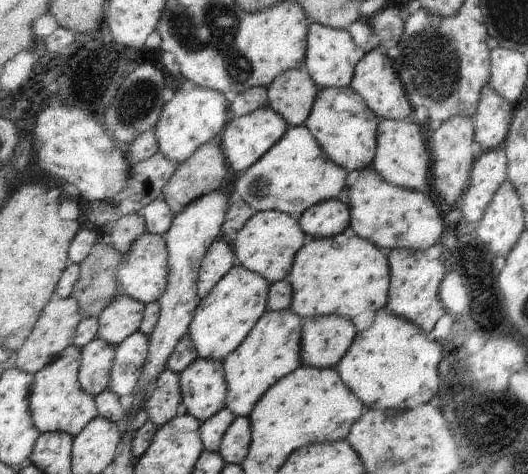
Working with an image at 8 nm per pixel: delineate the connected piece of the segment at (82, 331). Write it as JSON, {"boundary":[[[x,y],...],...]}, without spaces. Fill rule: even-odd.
{"boundary":[[[74,296],[68,299],[54,298],[44,309],[43,315],[36,325],[35,332],[28,337],[26,343],[17,353],[16,366],[32,375],[38,374],[44,367],[52,365],[60,358],[60,355],[70,346],[76,346],[81,350],[98,338],[99,322],[97,317],[84,318],[80,313],[79,301]]]}

